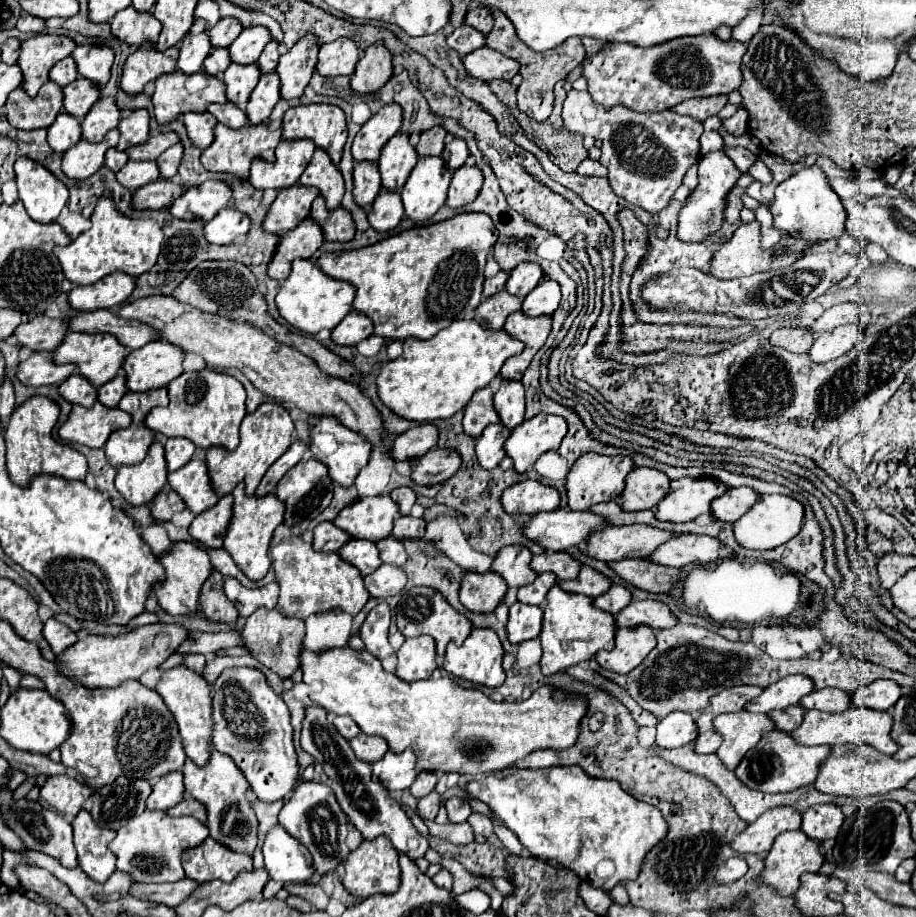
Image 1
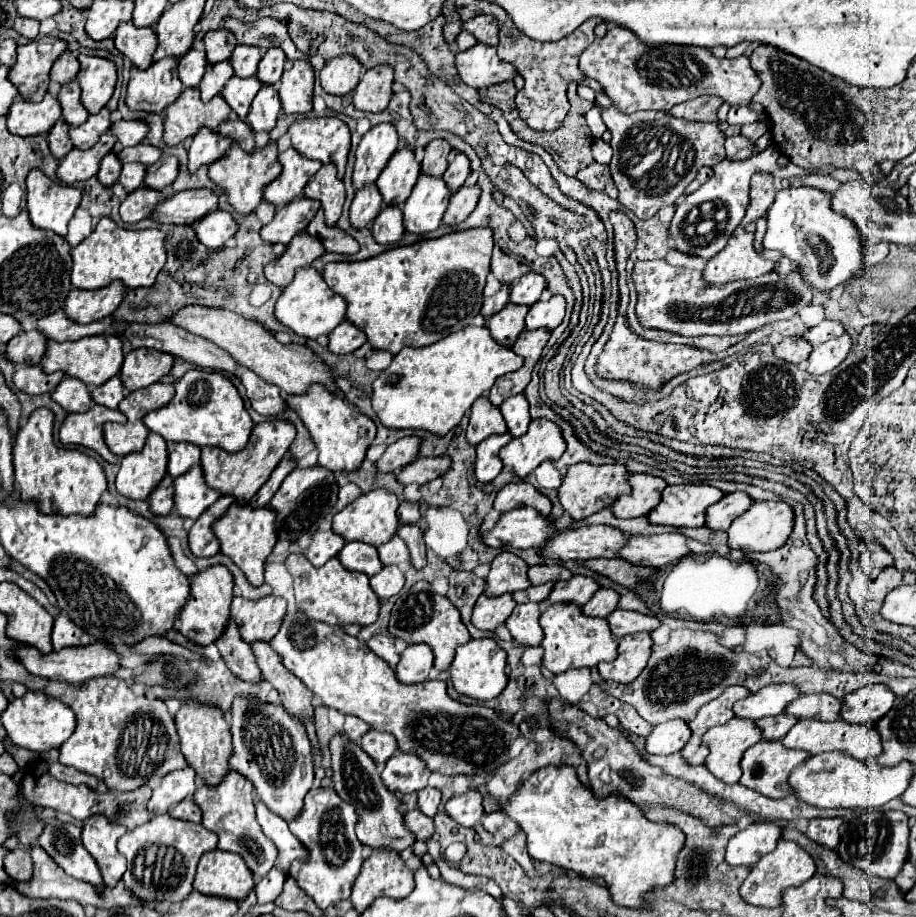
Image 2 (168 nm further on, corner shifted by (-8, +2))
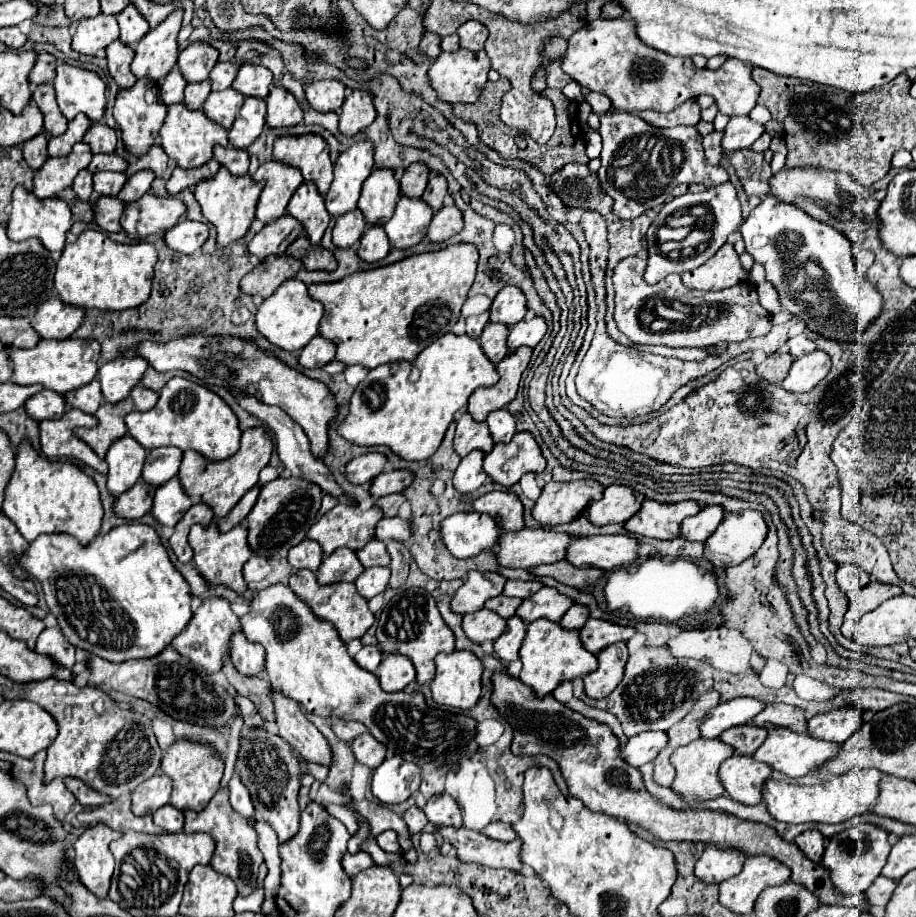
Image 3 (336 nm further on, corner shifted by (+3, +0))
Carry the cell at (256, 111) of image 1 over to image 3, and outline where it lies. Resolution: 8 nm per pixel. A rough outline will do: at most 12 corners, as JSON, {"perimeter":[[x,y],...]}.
{"perimeter":[[246,97],[230,145],[248,149],[264,131],[266,101]]}

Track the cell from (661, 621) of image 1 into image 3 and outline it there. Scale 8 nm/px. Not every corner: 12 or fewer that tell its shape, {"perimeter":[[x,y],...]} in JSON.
{"perimeter":[[602,619],[580,629],[584,649],[598,655],[612,643],[628,641],[636,631]]}

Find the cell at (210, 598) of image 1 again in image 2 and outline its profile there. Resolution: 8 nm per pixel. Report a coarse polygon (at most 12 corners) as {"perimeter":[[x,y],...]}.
{"perimeter":[[229,619],[215,641],[227,667],[245,681],[261,673],[251,647]]}

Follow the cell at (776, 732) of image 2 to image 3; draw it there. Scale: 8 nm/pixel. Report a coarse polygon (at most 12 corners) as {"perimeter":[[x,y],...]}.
{"perimeter":[[740,725],[718,739],[736,755],[752,755],[762,745],[766,729]]}

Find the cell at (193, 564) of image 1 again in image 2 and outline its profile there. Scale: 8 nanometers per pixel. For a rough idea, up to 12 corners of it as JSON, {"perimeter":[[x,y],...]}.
{"perimeter":[[225,565],[189,577],[179,631],[199,645],[229,621],[233,577]]}

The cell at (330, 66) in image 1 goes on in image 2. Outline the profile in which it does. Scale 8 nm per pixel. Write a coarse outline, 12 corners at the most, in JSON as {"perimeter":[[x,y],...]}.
{"perimeter":[[335,57],[321,69],[325,93],[345,95],[359,83],[355,57]]}

